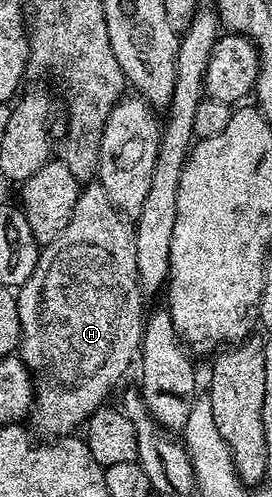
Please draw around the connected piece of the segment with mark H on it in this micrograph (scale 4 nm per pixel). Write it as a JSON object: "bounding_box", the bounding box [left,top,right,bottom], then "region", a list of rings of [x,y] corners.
{"bounding_box":[17,183,145,439],"region":[[[87,183],[80,188],[77,207],[61,235],[53,239],[48,245],[42,246],[39,262],[29,275],[29,279],[17,290],[17,300],[19,302],[19,347],[18,356],[22,357],[23,362],[31,371],[33,378],[33,404],[29,414],[30,428],[34,430],[40,438],[58,439],[61,437],[72,436],[75,429],[84,424],[88,417],[93,415],[93,411],[108,400],[111,388],[123,377],[123,372],[127,368],[132,368],[133,362],[138,358],[143,343],[143,327],[145,324],[145,312],[143,313],[143,304],[145,298],[139,290],[139,280],[137,279],[137,243],[135,242],[135,226],[124,214],[116,209],[109,195],[105,195],[105,187],[98,183]]]}

